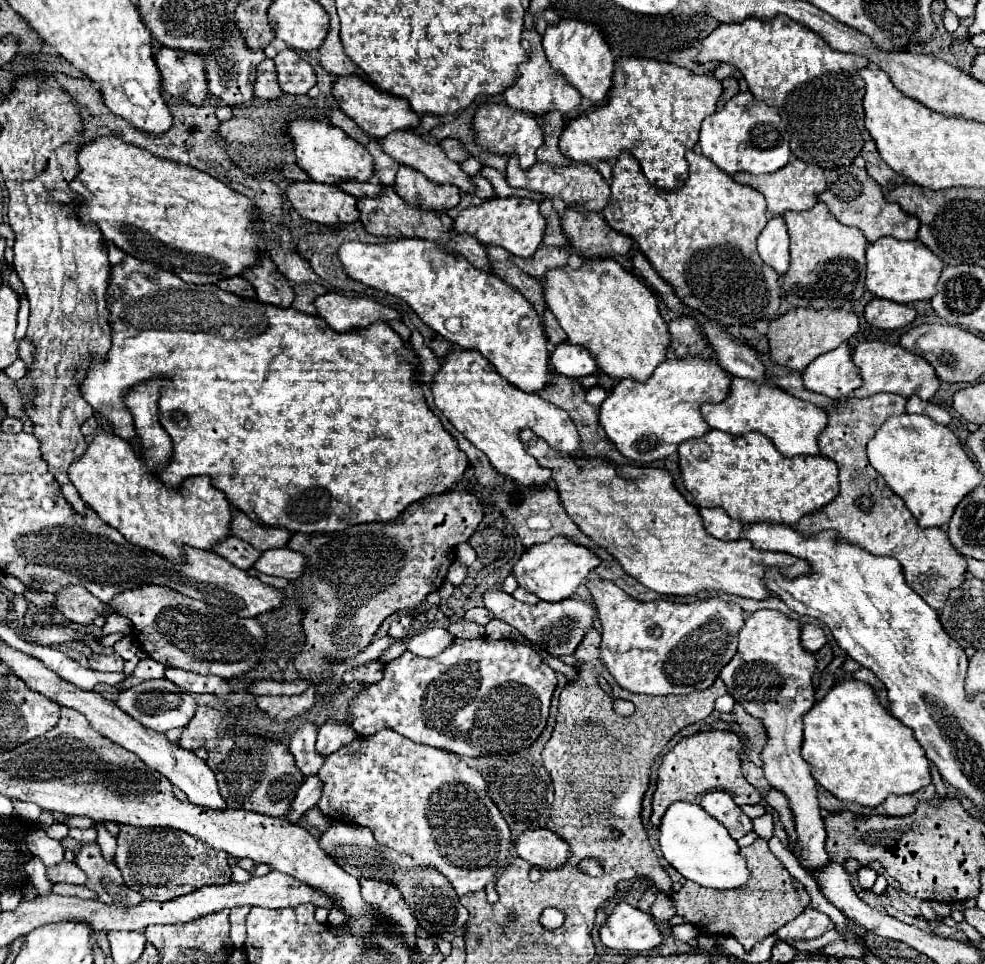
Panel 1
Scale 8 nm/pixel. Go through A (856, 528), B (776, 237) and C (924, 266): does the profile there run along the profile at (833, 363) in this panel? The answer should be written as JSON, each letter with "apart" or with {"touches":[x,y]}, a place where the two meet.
{"A":{"touches":[812,390]},"B":"apart","C":"apart"}

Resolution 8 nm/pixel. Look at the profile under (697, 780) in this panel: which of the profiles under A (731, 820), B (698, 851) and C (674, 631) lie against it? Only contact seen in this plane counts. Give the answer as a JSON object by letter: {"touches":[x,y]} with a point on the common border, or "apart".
{"A":{"touches":[722,791]},"B":{"touches":[672,803]},"C":"apart"}

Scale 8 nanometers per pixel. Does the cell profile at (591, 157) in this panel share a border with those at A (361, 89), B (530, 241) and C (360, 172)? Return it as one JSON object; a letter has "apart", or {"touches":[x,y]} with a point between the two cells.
{"A":"apart","B":"apart","C":"apart"}

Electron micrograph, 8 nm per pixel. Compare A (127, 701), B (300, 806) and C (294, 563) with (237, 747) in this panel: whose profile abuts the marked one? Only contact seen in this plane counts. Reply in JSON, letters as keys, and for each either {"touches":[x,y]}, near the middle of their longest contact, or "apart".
{"A":{"touches":[192,717]},"B":{"touches":[294,796]},"C":"apart"}

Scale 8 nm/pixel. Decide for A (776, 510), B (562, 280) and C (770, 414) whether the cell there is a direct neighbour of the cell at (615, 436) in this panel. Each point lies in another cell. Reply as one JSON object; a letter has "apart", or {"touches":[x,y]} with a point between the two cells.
{"A":{"touches":[691,439]},"B":{"touches":[648,378]},"C":{"touches":[713,401]}}

